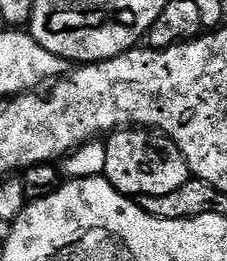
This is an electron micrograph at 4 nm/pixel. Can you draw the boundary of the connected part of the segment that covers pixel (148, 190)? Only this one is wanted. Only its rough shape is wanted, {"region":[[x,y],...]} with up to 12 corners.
{"region":[[144,128],[105,139],[104,177],[127,196],[168,196],[192,175]]}

